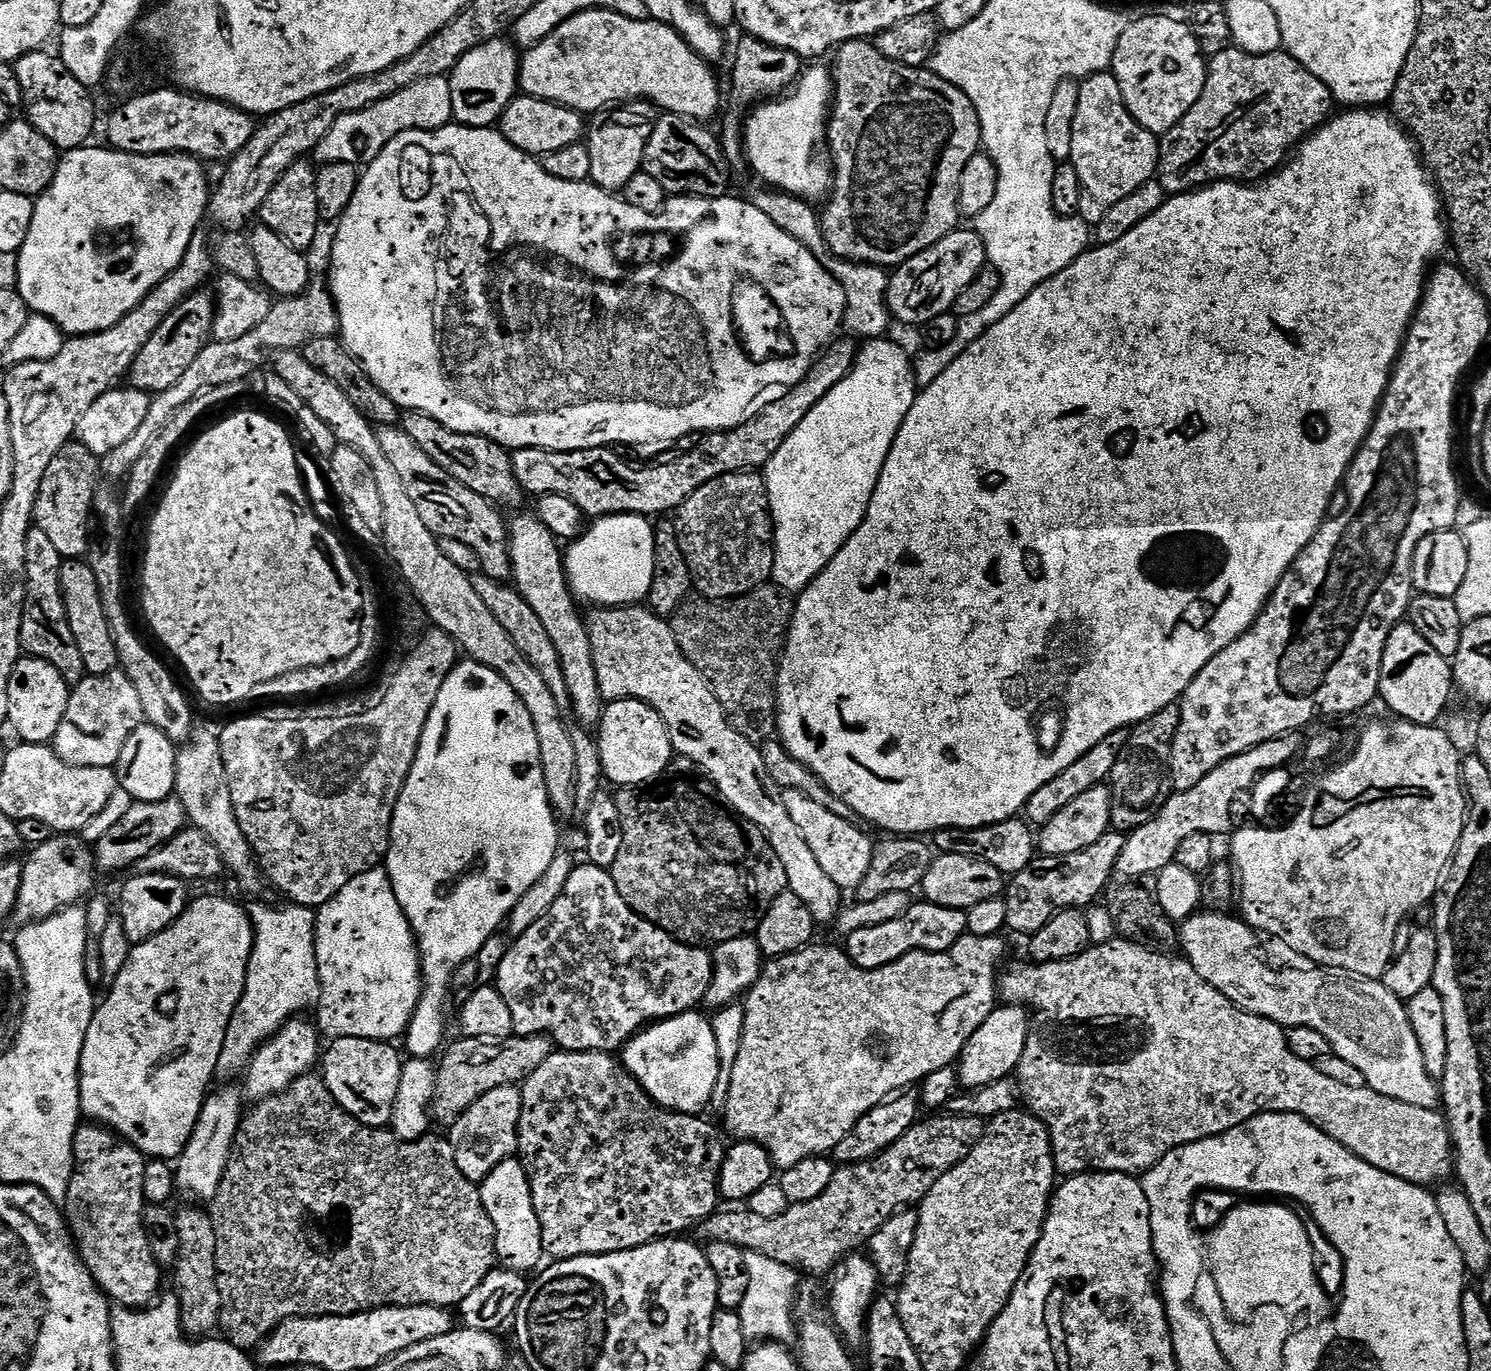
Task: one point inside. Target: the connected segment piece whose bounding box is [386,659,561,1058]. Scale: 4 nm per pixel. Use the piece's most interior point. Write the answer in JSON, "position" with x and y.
{"position":[473,829]}

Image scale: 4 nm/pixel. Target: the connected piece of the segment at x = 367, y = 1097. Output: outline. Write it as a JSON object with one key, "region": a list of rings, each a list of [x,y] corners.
{"region":[[[338,1038],[327,1045],[322,1056],[322,1075],[330,1094],[359,1124],[371,1128],[388,1128],[392,1123],[394,1098],[398,1098],[398,1082],[402,1056],[391,1043],[366,1038]]]}

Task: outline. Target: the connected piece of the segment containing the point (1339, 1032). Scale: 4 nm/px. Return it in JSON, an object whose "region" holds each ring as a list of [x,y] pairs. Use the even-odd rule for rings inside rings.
{"region":[[[1201,910],[1195,916],[1191,916],[1189,920],[1183,921],[1178,928],[1178,944],[1179,947],[1184,947],[1183,955],[1194,966],[1194,970],[1198,970],[1198,974],[1202,974],[1202,978],[1206,978],[1206,982],[1210,982],[1210,986],[1214,986],[1214,990],[1226,994],[1226,998],[1230,998],[1230,1002],[1237,1004],[1243,1012],[1249,1012],[1255,1016],[1273,1020],[1275,1024],[1280,1025],[1285,1030],[1294,1026],[1310,1026],[1310,1030],[1318,1030],[1318,1034],[1324,1035],[1326,1042],[1330,1042],[1334,1055],[1338,1058],[1346,1058],[1346,1062],[1350,1062],[1350,1066],[1355,1066],[1362,1074],[1362,1078],[1366,1078],[1368,1087],[1374,1089],[1378,1094],[1386,1094],[1386,1098],[1394,1098],[1398,1102],[1410,1102],[1410,1106],[1422,1106],[1423,1108],[1434,1109],[1441,1107],[1441,1085],[1426,1070],[1426,1062],[1422,1060],[1422,1050],[1418,1047],[1418,1038],[1414,1034],[1414,1026],[1410,1026],[1410,1018],[1408,1017],[1408,1009],[1405,1001],[1398,999],[1394,994],[1390,994],[1390,990],[1386,990],[1383,982],[1371,980],[1362,974],[1354,974],[1350,970],[1325,968],[1322,964],[1313,964],[1311,962],[1301,963],[1301,968],[1284,968],[1283,962],[1280,961],[1280,952],[1284,954],[1289,951],[1286,942],[1274,940],[1272,937],[1264,935],[1263,932],[1257,932],[1256,929],[1250,927],[1249,924],[1245,924],[1243,919],[1237,918],[1235,915],[1233,915],[1234,917],[1223,916],[1220,913],[1223,911],[1212,911],[1216,912]]]}

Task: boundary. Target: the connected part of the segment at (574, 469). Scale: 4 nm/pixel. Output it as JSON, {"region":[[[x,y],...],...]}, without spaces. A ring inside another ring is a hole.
{"region":[[[837,338],[823,349],[815,363],[809,367],[802,383],[791,385],[785,391],[788,393],[781,400],[770,401],[760,413],[757,411],[755,415],[745,420],[737,428],[731,428],[729,432],[713,432],[705,435],[701,439],[704,441],[697,448],[692,448],[689,452],[684,452],[681,456],[666,461],[665,464],[648,464],[645,468],[635,468],[634,465],[612,456],[613,449],[611,447],[587,448],[577,452],[550,452],[546,448],[518,448],[511,453],[514,474],[520,485],[523,486],[525,493],[532,495],[533,492],[533,497],[536,498],[546,494],[562,494],[562,498],[570,498],[570,502],[578,505],[584,511],[585,517],[588,518],[601,516],[656,518],[661,514],[675,513],[686,502],[686,498],[690,498],[690,494],[694,494],[694,490],[706,486],[706,482],[731,472],[751,472],[763,469],[764,465],[770,462],[770,458],[774,458],[774,454],[778,454],[778,446],[782,446],[782,442],[786,442],[786,438],[790,438],[794,426],[798,426],[798,422],[802,422],[802,418],[806,418],[806,414],[810,414],[810,410],[814,410],[814,406],[818,406],[818,402],[822,402],[822,398],[826,398],[830,389],[838,386],[838,382],[842,382],[842,378],[846,378],[846,374],[852,369],[852,363],[856,360],[858,344],[855,339],[844,339]]]}

